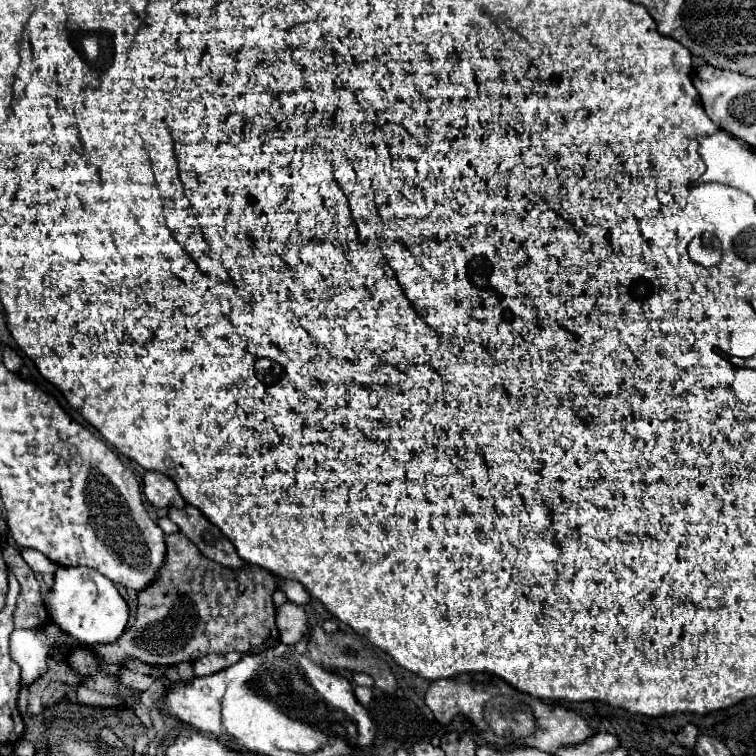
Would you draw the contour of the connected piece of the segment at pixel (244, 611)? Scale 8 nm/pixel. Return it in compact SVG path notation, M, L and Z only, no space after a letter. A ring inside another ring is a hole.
M182 532L168 534L166 542L166 562L158 580L138 594L136 624L116 644L92 646L102 662L118 664L128 658L152 666L176 666L212 652L258 654L278 644L272 602L276 578L266 568L248 564L242 570L228 570L210 558L204 566L204 554Z

